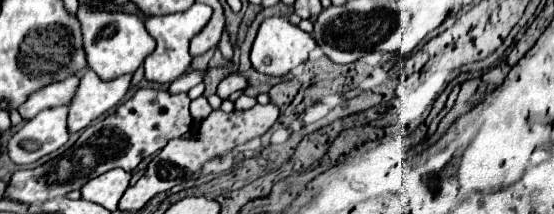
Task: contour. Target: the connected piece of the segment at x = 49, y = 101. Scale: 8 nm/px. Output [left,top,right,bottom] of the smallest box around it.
[17,76,79,122]

